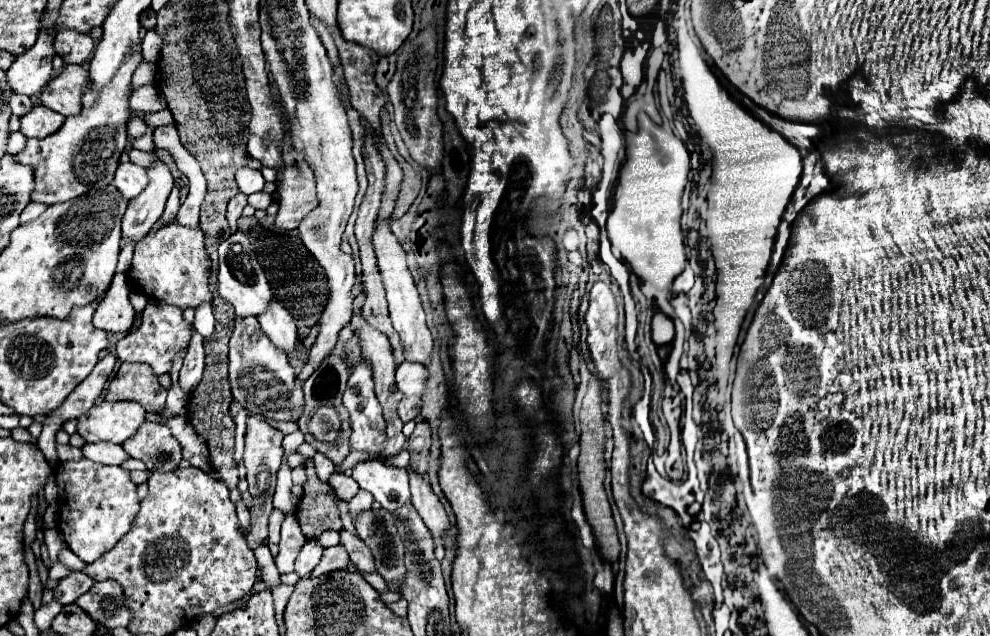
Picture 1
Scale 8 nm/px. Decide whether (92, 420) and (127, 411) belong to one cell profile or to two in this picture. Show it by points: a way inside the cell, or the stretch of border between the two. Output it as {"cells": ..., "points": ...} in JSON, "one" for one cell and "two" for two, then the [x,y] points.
{"cells":"one","points":[[111,417]]}

